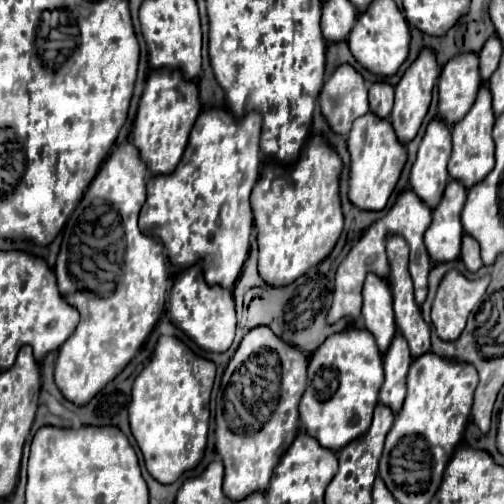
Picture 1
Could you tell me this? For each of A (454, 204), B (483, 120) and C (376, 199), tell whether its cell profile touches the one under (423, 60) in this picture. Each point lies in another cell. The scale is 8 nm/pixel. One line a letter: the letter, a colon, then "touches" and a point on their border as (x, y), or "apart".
A: apart
B: apart
C: touches (395, 132)

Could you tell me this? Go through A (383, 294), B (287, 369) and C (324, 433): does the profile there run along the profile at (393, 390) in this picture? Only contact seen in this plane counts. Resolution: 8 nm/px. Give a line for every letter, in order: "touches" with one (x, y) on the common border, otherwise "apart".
A: touches (390, 342)
B: apart
C: touches (383, 377)

